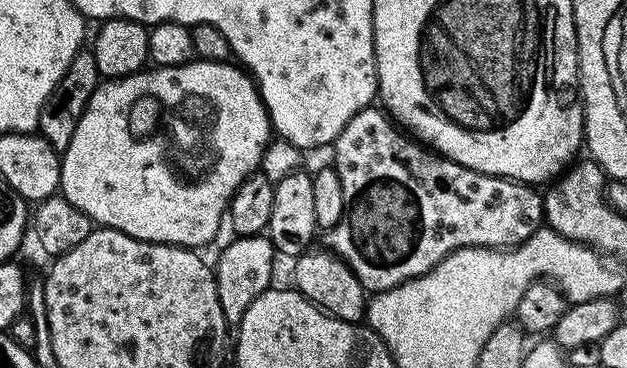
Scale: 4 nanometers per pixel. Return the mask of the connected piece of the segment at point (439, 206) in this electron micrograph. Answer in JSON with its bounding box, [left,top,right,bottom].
[328,106,545,293]

